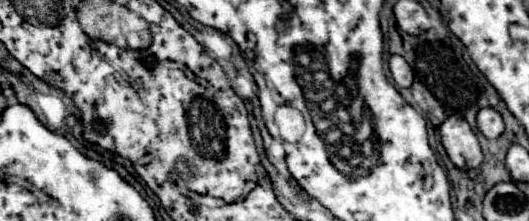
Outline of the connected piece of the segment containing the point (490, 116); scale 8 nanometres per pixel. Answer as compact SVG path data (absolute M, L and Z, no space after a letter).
M483 108L477 114L477 126L479 126L479 130L481 130L481 134L485 138L493 140L493 138L501 136L501 132L503 132L501 114L497 110L493 110L493 108Z

